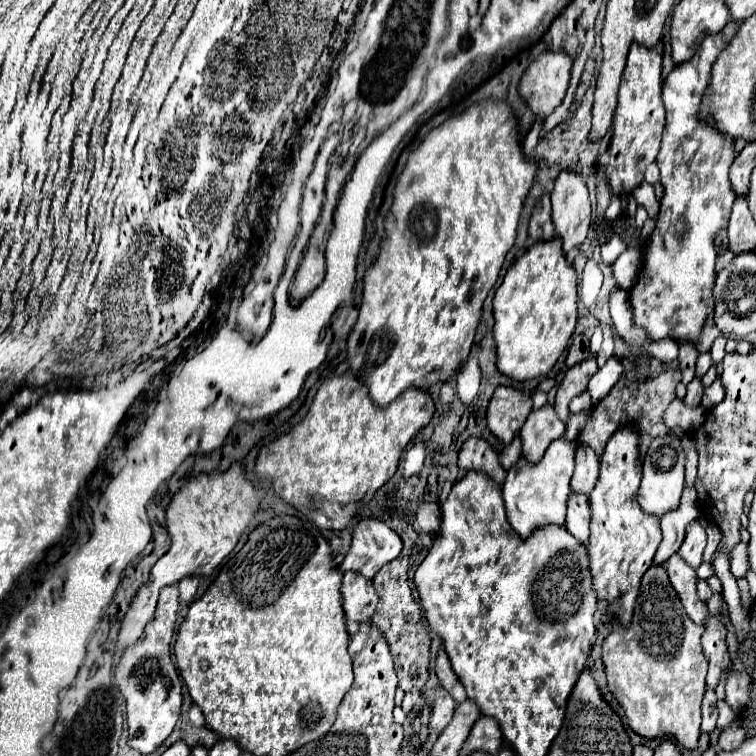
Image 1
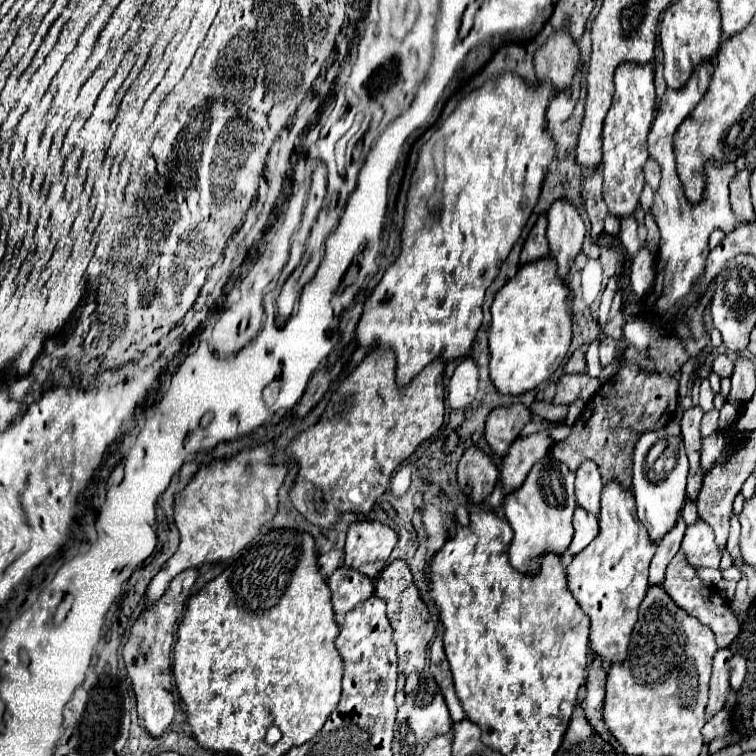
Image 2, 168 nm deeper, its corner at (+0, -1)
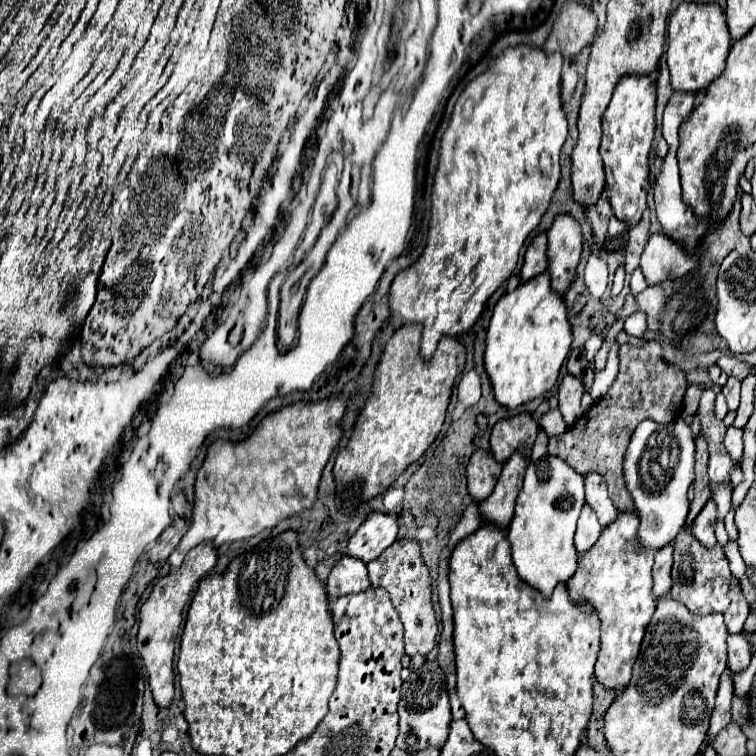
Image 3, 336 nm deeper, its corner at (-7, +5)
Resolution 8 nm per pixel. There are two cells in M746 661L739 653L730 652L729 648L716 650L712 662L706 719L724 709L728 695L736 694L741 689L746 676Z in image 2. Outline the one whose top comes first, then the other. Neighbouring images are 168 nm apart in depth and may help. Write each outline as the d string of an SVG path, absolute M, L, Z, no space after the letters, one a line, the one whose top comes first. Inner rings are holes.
M729 648L716 650L712 662L708 701L706 705L706 719L724 709L728 695L732 693L730 686L730 660L734 653Z
M734 653L730 660L730 686L733 694L741 689L746 676L746 661L739 653Z

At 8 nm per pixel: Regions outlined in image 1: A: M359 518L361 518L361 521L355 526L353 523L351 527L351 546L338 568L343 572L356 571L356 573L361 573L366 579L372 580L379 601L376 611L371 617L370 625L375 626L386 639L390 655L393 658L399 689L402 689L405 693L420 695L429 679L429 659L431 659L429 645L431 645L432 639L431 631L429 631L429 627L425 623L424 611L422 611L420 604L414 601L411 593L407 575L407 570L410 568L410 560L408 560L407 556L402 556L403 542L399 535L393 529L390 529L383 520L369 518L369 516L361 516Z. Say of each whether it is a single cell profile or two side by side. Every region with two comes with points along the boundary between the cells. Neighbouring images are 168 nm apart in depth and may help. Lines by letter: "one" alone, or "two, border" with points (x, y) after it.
A: two, border (401, 556), (398, 555), (388, 561), (372, 577), (372, 580)

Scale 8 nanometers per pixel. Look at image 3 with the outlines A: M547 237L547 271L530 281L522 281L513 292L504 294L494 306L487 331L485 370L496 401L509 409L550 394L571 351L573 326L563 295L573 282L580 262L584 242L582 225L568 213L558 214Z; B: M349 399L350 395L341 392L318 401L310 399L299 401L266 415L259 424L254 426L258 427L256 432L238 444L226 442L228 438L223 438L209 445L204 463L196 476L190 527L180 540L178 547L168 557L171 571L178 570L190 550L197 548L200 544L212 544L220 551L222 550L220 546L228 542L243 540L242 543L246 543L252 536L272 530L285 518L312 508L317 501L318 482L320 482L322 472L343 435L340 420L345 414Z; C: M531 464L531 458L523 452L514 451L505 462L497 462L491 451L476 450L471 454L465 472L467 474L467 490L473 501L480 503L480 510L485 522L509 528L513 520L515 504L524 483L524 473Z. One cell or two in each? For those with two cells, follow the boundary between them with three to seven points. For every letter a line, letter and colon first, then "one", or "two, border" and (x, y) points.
A: two, border (548, 270), (550, 285), (562, 295)
B: one
C: two, border (503, 463), (493, 489), (481, 503)

